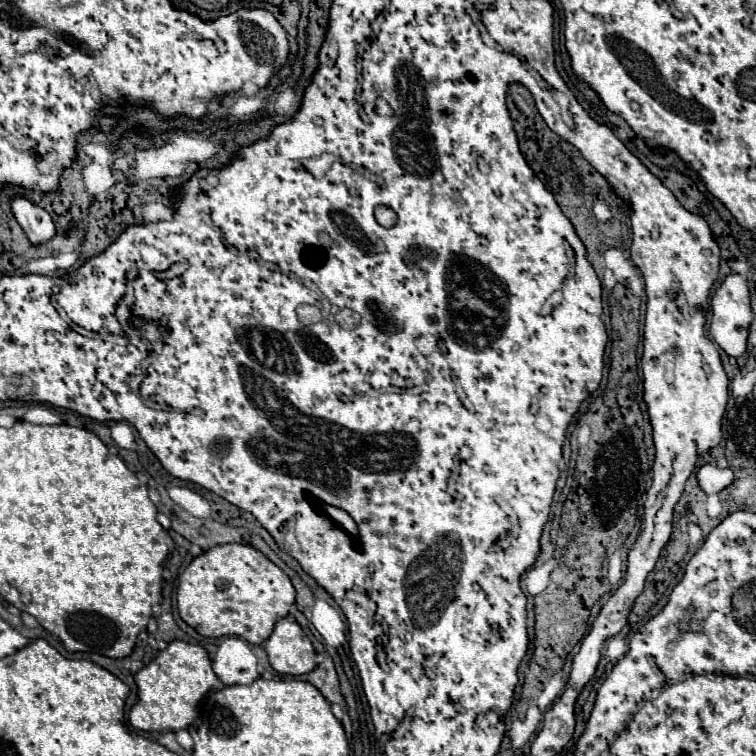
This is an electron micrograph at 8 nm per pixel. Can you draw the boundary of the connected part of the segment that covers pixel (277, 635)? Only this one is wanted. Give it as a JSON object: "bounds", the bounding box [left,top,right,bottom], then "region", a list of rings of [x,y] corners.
{"bounds":[264,617,316,675],"region":[[[294,617],[276,623],[264,649],[270,665],[282,675],[304,675],[316,667],[314,647]]]}

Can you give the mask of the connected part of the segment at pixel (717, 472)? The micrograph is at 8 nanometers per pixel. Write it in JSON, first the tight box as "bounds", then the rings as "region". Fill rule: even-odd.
{"bounds":[696,463,734,493],"region":[[[706,463],[696,471],[696,481],[704,493],[720,493],[724,487],[732,483],[734,475],[730,467],[718,467],[714,463]]]}

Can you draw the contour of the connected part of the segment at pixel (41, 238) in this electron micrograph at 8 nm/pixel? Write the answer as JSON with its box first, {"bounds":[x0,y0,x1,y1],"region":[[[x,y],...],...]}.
{"bounds":[12,193,54,245],"region":[[[20,193],[14,195],[12,201],[14,201],[12,213],[34,245],[44,243],[54,235],[54,223],[52,223],[52,217],[48,215],[46,209],[42,209],[40,205],[34,205],[32,201],[28,201]]]}

